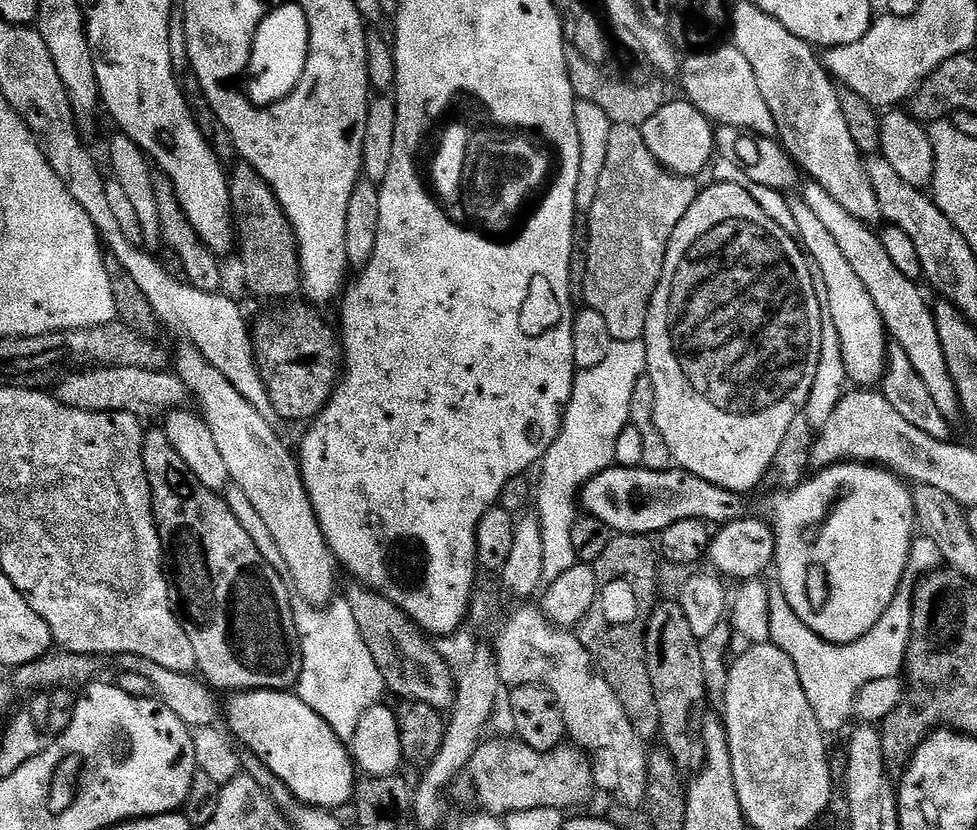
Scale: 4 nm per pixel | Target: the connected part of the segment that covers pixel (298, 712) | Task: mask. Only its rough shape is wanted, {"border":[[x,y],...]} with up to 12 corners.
{"border":[[288,690],[238,692],[227,731],[299,803],[351,805],[349,745]]}

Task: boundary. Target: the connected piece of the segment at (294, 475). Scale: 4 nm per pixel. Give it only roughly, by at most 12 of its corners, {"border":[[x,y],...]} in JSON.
{"border":[[195,348],[174,372],[297,597],[338,568],[297,457]]}

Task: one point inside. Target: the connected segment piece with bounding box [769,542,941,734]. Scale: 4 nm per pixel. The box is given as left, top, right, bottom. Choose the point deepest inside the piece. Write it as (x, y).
(831, 674)

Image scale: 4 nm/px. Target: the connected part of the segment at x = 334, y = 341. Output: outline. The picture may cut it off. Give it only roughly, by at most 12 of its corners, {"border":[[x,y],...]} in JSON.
{"border":[[307,303],[254,324],[271,411],[311,422],[342,344]]}

